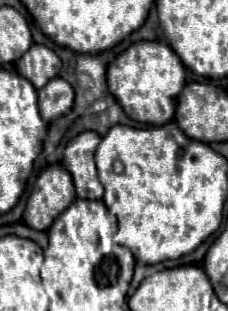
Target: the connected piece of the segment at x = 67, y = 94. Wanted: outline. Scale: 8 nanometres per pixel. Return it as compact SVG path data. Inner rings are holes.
M54 78L50 80L50 84L46 84L46 88L38 90L38 102L40 102L42 118L46 122L58 120L72 112L74 88L66 80Z

